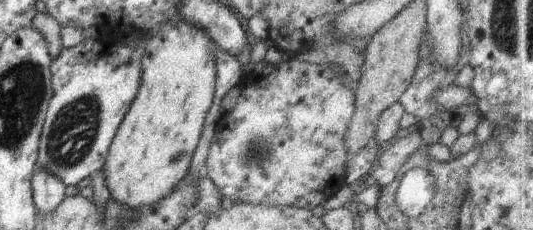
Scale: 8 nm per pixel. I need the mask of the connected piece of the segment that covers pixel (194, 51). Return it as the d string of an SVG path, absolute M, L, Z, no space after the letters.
M179 17L161 24L159 32L153 35L145 48L141 57L139 90L113 137L102 168L111 198L133 210L167 198L189 174L192 156L213 102L216 81L214 42L199 27L191 26Z

